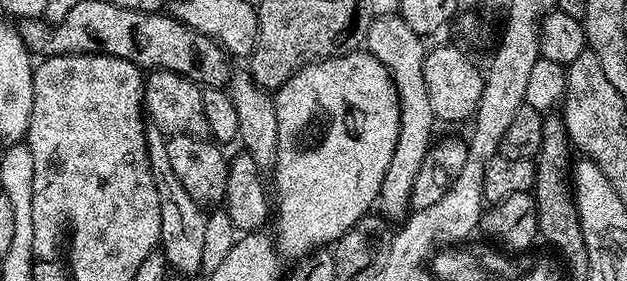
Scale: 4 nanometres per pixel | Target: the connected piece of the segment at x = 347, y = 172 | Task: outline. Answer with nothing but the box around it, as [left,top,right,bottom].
[273,50,399,258]

